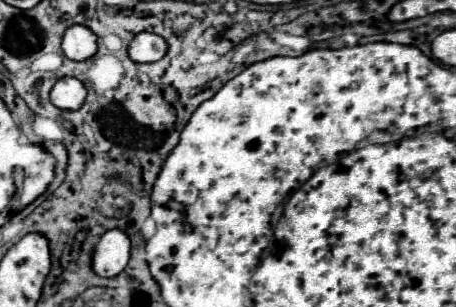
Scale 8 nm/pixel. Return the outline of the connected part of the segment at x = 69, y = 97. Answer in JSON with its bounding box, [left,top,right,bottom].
[51,77,87,109]

